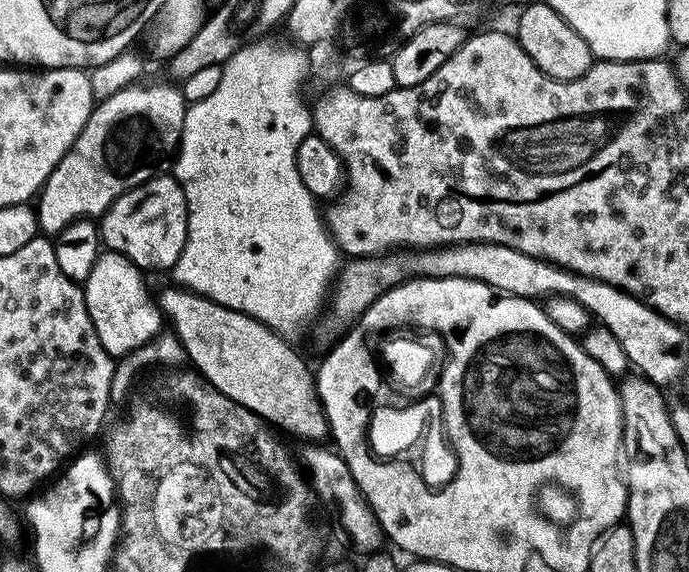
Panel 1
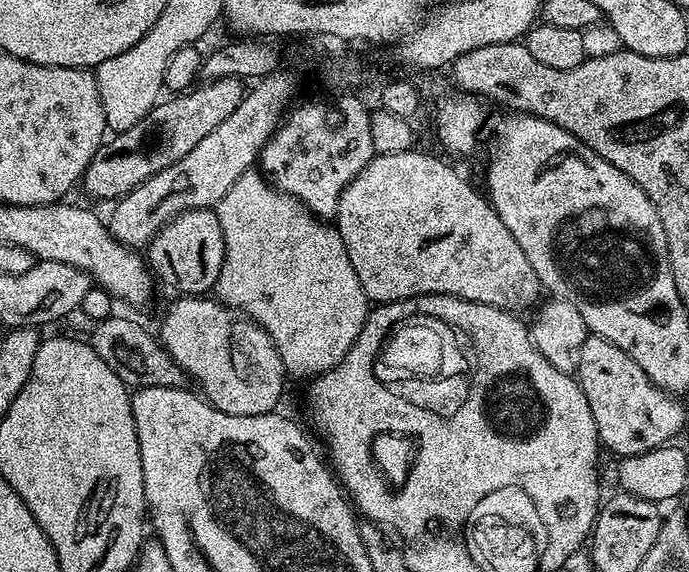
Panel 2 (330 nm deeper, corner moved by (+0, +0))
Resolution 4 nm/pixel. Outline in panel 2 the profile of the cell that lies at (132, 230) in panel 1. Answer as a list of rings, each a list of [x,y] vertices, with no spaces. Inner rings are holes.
[[[195,208],[189,212],[181,212],[160,229],[159,234],[146,248],[146,260],[151,271],[159,279],[161,276],[166,283],[172,284],[176,291],[174,293],[185,297],[203,297],[209,290],[215,289],[218,274],[222,274],[225,254],[226,242],[222,226],[212,208]]]

